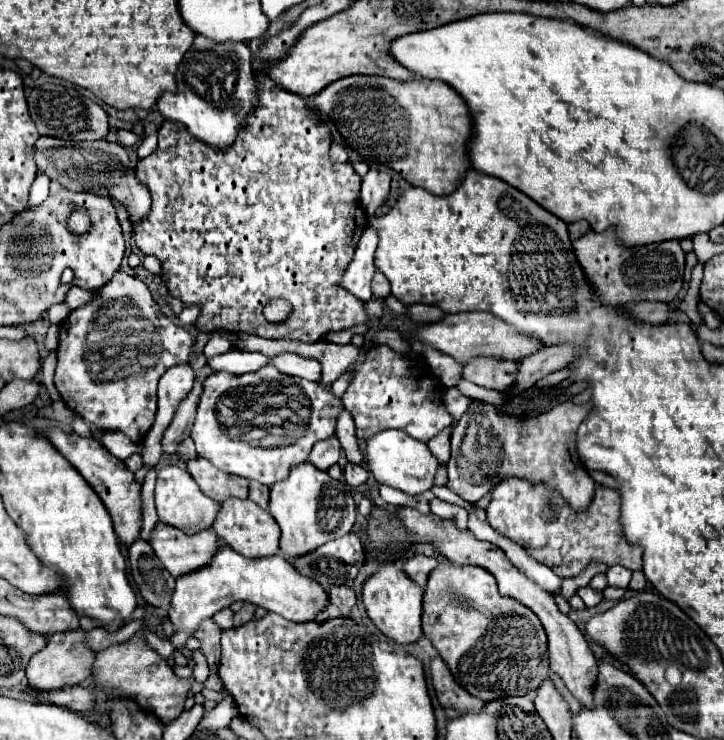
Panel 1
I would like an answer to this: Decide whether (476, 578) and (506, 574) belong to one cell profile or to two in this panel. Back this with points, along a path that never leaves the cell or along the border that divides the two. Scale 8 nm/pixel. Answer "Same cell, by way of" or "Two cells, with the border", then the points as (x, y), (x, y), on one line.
Two cells, with the border (442, 559), (456, 564), (481, 566), (494, 576), (499, 593), (502, 596), (514, 598), (514, 600), (522, 602), (528, 608)

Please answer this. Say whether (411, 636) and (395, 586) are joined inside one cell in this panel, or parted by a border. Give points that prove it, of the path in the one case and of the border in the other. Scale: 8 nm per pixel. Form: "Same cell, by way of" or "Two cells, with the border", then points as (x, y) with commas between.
Same cell, by way of (410, 636)

